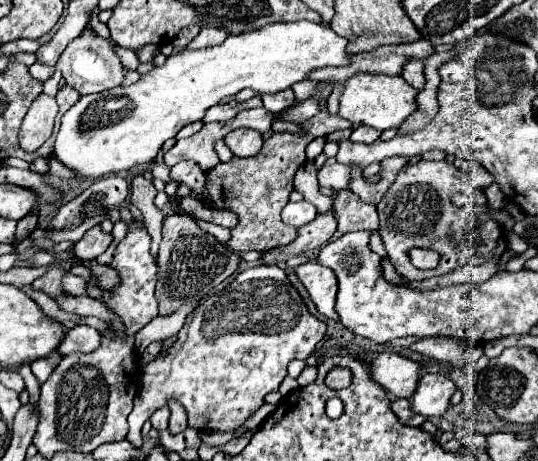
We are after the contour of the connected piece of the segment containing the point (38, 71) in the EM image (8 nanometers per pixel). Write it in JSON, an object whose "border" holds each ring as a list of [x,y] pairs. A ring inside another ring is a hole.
{"border":[[[35,62],[29,67],[29,73],[32,77],[44,82],[52,77],[55,72],[55,68],[47,65],[43,65],[39,62]]]}

